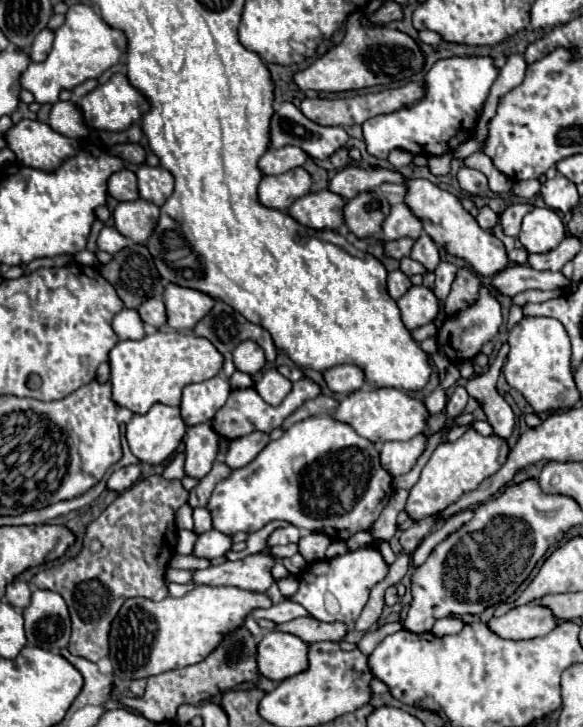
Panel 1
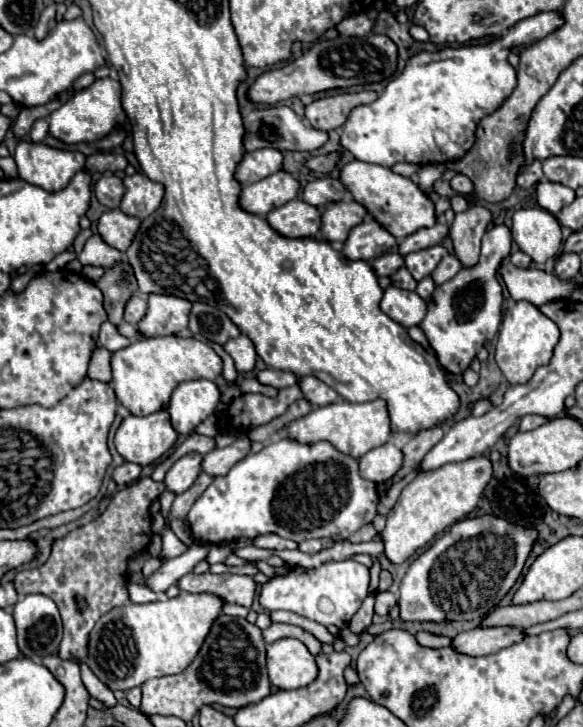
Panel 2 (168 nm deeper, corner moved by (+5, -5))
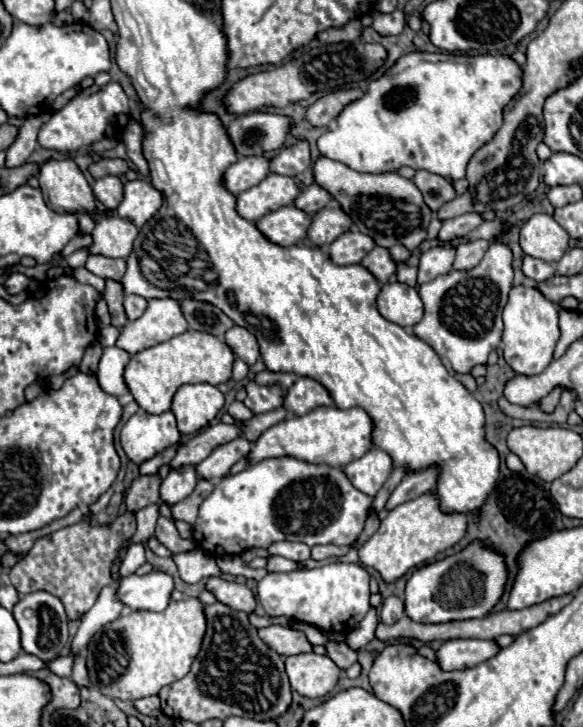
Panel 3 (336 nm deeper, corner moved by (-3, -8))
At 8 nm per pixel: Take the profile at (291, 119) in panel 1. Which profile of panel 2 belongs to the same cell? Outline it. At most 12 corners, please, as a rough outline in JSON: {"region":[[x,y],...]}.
{"region":[[288,106],[244,116],[244,150],[312,152],[328,134]]}

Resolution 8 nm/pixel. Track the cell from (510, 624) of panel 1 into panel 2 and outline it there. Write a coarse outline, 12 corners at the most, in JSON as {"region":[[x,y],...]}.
{"region":[[472,628],[450,646],[466,656],[488,656],[520,642],[518,628]]}

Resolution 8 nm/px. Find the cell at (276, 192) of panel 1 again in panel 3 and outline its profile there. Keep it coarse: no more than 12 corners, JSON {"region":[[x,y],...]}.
{"region":[[270,173],[236,199],[248,221],[292,205],[300,187]]}

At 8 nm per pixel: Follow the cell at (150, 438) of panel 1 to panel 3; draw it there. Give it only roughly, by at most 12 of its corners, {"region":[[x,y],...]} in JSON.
{"region":[[172,411],[134,413],[120,445],[136,465],[180,443]]}

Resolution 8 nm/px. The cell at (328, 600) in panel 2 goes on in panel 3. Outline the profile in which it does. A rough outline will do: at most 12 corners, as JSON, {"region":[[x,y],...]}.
{"region":[[358,563],[268,573],[258,599],[324,633],[352,631],[370,609]]}

